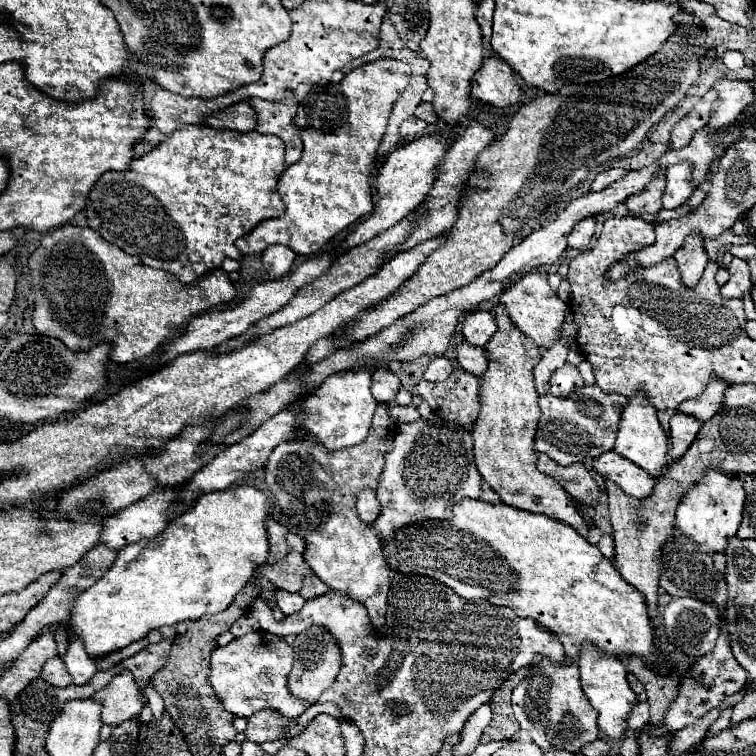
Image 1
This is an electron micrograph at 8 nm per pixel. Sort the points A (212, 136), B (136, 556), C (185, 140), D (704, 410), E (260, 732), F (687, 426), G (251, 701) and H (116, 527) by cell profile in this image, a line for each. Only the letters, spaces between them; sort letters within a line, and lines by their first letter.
A C
B
D
E
F
G
H

